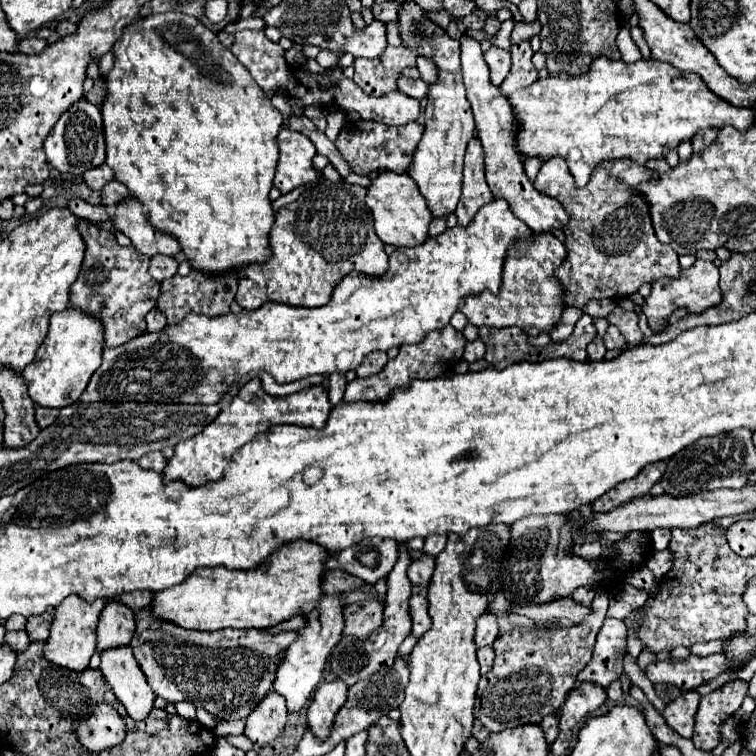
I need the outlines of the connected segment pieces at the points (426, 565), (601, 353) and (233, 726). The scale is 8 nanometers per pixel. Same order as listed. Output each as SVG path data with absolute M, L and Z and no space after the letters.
M423 553L419 559L413 559L409 569L407 569L407 577L411 579L413 585L427 585L431 575L435 569L435 557Z
M595 337L595 339L589 343L587 353L589 353L589 359L591 359L591 361L599 361L599 359L603 359L603 357L605 357L607 349L605 349L603 341L601 341L599 337Z
M239 719L239 721L219 721L217 727L213 729L215 735L219 737L227 737L227 735L237 735L237 733L243 733L245 729L245 721Z

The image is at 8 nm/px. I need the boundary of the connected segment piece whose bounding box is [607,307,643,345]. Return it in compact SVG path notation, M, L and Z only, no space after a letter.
M615 307L607 321L611 325L615 325L623 333L627 343L631 343L631 345L643 343L643 333L641 333L641 329L637 325L637 313L635 311L625 311L621 307Z

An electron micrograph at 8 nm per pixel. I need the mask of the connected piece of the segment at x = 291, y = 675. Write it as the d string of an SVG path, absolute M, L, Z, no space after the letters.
M323 595L323 601L319 601L319 605L313 609L313 613L305 615L305 627L299 629L299 637L291 643L291 647L287 647L283 663L277 669L277 679L273 683L273 689L287 699L289 713L299 711L305 705L305 701L311 697L311 693L315 691L317 683L321 681L327 657L329 657L331 649L335 647L335 643L341 639L345 605L347 603L343 601L343 597Z

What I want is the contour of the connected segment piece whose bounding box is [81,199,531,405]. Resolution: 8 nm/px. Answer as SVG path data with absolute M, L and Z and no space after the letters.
M493 199L491 203L483 205L475 219L469 223L469 227L461 229L459 225L453 227L453 229L447 229L443 231L441 235L437 237L431 237L427 239L425 243L421 243L419 247L411 247L411 249L395 249L395 253L389 257L389 271L387 275L383 277L369 277L369 275L357 275L357 271L349 273L343 277L343 281L335 287L333 291L333 297L327 305L323 307L315 307L315 309L305 309L305 307L287 307L285 303L265 303L261 305L257 311L243 311L239 315L235 313L227 313L227 315L217 315L217 317L205 317L205 315L197 315L197 313L191 313L187 317L183 317L179 323L175 325L165 325L159 333L143 333L139 337L135 337L131 343L127 345L119 345L119 349L105 349L103 351L103 363L101 367L93 373L85 393L81 395L81 401L111 401L111 403L119 403L119 401L151 401L151 403L201 403L201 405L215 405L221 395L231 389L233 385L237 385L237 381L251 373L251 369L265 369L277 383L291 383L291 381L297 381L297 379L305 379L309 375L315 375L315 373L328 373L343 372L346 373L349 370L355 370L355 367L363 361L363 357L371 351L387 351L391 347L399 347L403 343L421 343L423 337L435 329L443 329L451 315L457 311L459 303L463 301L463 297L467 295L477 295L485 289L489 289L491 293L499 293L499 287L501 287L501 269L503 269L503 259L505 259L505 253L507 253L507 247L511 247L517 239L527 239L531 235L531 229L527 225L523 225L523 221L519 221L507 201L503 199Z

